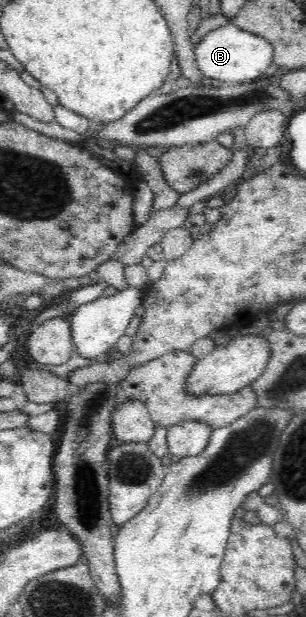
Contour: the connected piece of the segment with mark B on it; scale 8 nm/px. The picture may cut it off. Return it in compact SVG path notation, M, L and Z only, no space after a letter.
M231 23L203 36L195 46L195 59L207 78L221 80L224 84L253 81L262 78L272 63L273 45L261 35L241 30Z

